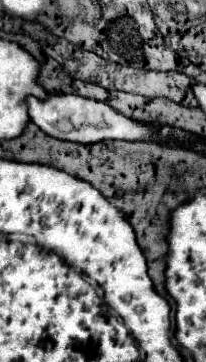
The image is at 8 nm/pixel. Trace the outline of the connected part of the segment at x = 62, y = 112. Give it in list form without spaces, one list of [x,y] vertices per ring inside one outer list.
[[[53,94],[47,100],[39,100],[35,96],[27,98],[28,114],[31,120],[49,136],[61,138],[61,140],[73,140],[73,142],[81,142],[81,144],[93,144],[93,142],[101,142],[101,140],[151,140],[151,142],[161,142],[167,146],[179,146],[179,144],[169,144],[163,142],[151,128],[133,122],[131,118],[115,112],[111,106],[91,100],[91,98],[83,98],[83,96],[75,96],[75,94]]]

